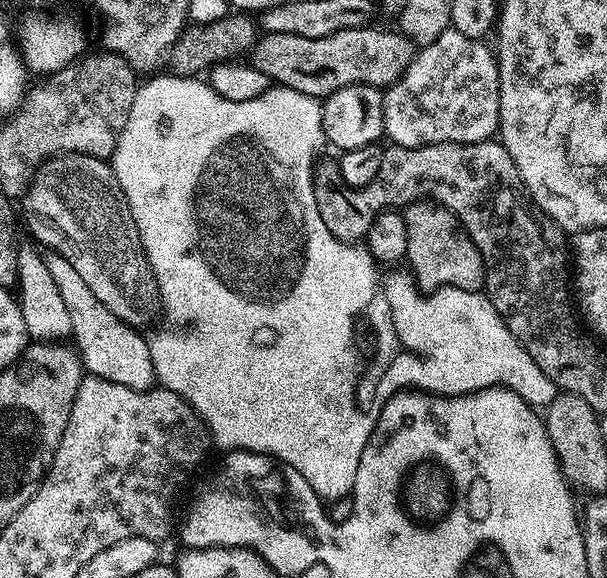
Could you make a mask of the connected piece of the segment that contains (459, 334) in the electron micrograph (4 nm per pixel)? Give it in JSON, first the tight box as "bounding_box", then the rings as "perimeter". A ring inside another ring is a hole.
{"bounding_box":[110,72,556,500],"perimeter":[[[171,72],[164,73],[149,77],[145,86],[144,83],[137,85],[133,108],[126,126],[122,128],[110,165],[130,204],[140,240],[144,243],[144,253],[148,255],[148,262],[156,274],[163,309],[188,322],[188,327],[177,334],[151,335],[148,347],[159,385],[182,396],[182,400],[194,408],[196,415],[208,427],[211,441],[215,445],[217,442],[221,451],[253,450],[255,454],[269,455],[285,466],[293,466],[303,485],[310,487],[322,500],[347,499],[356,483],[362,448],[366,448],[378,424],[382,408],[394,394],[411,388],[416,392],[447,396],[473,394],[501,386],[522,396],[522,400],[526,400],[533,408],[547,407],[556,398],[556,385],[546,376],[546,372],[542,372],[542,368],[538,368],[538,364],[534,364],[534,360],[530,360],[530,352],[526,352],[510,328],[506,328],[502,316],[498,316],[487,294],[478,290],[444,286],[425,296],[411,277],[404,273],[393,280],[392,287],[388,290],[388,299],[376,302],[378,263],[363,245],[337,240],[330,228],[322,224],[322,216],[318,216],[314,171],[321,157],[320,149],[325,149],[326,139],[322,128],[321,103],[317,99],[302,92],[294,92],[294,88],[289,86],[272,84],[252,100],[235,102],[224,99],[207,81],[199,77],[181,78]],[[360,314],[368,321],[361,326]]]}

